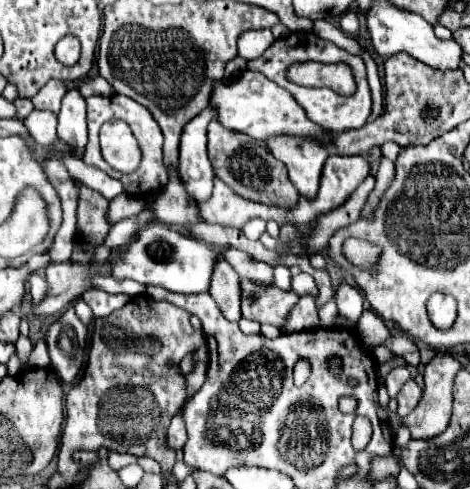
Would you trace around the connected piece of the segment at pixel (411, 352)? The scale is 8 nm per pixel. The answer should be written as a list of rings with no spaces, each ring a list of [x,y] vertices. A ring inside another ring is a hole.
[[[393,336],[397,340],[397,344],[389,344],[389,340],[383,344],[383,348],[387,348],[389,352],[395,352],[395,354],[403,354],[403,358],[407,360],[407,364],[413,364],[417,366],[419,364],[419,350],[415,346],[415,342],[407,336]]]

